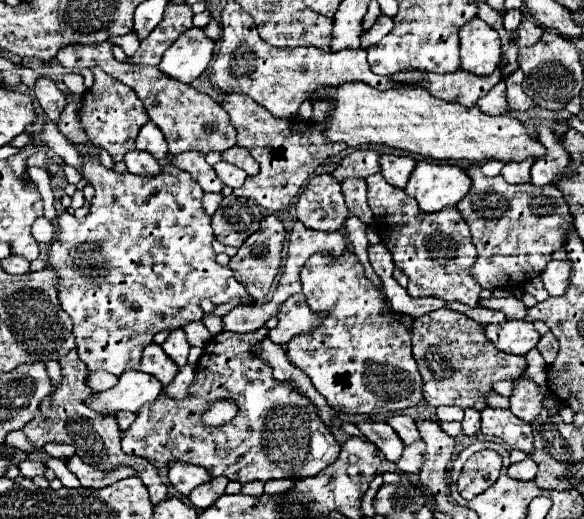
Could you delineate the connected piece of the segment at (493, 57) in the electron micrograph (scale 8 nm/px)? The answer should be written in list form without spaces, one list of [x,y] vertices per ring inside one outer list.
[[[481,18],[469,20],[461,32],[461,68],[465,72],[485,76],[491,74],[501,60],[499,34]]]

